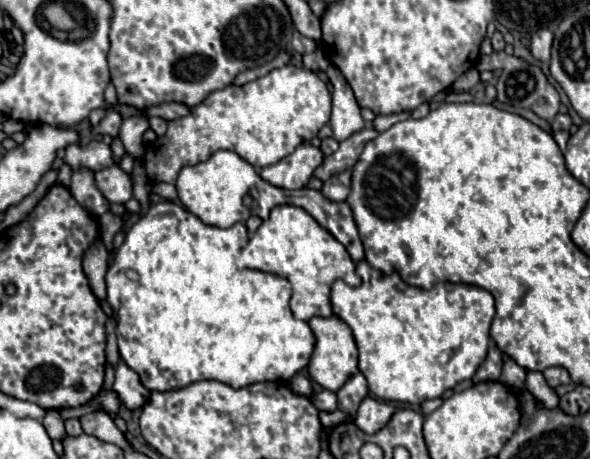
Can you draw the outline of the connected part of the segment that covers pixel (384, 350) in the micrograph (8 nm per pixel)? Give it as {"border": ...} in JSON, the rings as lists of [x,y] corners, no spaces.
{"border":[[[366,260],[356,266],[362,284],[356,288],[344,282],[332,284],[332,312],[348,324],[354,342],[358,346],[360,358],[358,368],[368,380],[368,390],[382,400],[422,404],[430,398],[440,398],[444,390],[454,388],[458,382],[468,380],[476,374],[478,366],[484,362],[490,342],[490,322],[494,318],[494,298],[488,290],[470,284],[444,282],[430,290],[408,286],[398,274],[384,274],[372,268]]]}

